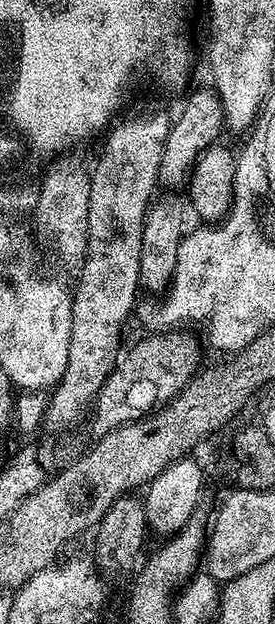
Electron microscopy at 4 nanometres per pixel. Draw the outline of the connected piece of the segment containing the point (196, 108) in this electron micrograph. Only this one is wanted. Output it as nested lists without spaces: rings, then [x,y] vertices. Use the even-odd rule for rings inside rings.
[[[202,87],[194,91],[182,103],[178,116],[173,116],[170,132],[162,146],[160,153],[160,167],[158,169],[158,187],[167,187],[170,191],[178,191],[190,182],[190,174],[198,158],[219,142],[218,134],[224,131],[222,106],[218,95],[209,87]]]

